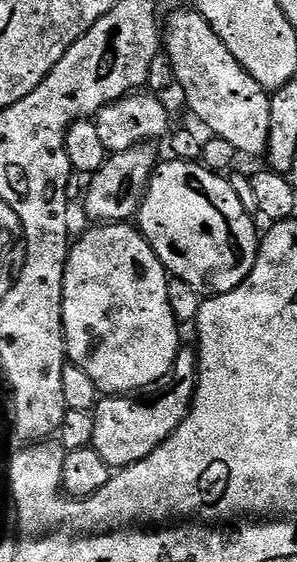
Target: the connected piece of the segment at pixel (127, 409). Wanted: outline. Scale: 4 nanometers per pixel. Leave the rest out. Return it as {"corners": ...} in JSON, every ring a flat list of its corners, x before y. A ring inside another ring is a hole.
{"corners":[[184,346,177,354,172,369,157,384,135,394,104,396,97,403,94,409,94,438,90,446,98,450,98,454,102,454,102,462,106,462,113,470,129,468,134,462,142,462,147,456,154,454,154,450,158,450,158,446,162,446,162,442,166,442,170,434,178,430,178,426,182,426,186,414,192,409,192,399,195,393,196,354,191,347]]}

